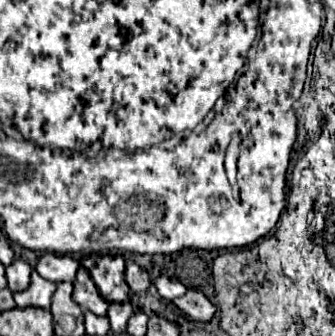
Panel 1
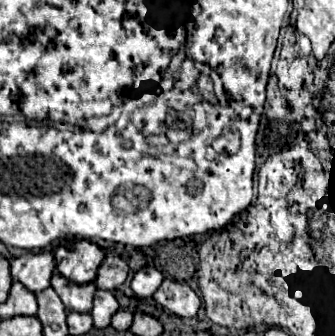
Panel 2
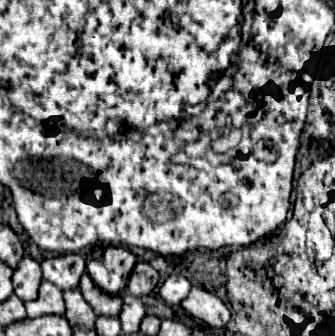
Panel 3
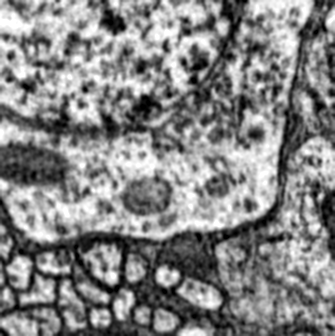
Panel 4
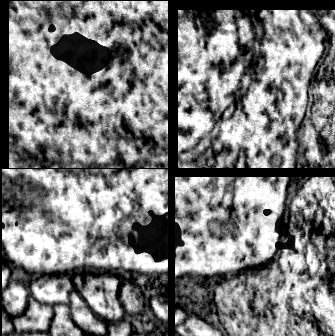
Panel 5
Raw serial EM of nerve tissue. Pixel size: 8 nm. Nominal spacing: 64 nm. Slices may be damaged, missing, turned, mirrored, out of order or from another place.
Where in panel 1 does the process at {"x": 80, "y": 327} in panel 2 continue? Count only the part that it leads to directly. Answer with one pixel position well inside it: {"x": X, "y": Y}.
{"x": 97, "y": 327}

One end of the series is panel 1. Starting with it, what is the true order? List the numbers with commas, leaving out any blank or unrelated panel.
1, 5, 4, 3, 2

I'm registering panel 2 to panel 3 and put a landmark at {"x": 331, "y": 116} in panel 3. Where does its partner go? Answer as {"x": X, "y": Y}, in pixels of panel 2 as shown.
{"x": 291, "y": 101}

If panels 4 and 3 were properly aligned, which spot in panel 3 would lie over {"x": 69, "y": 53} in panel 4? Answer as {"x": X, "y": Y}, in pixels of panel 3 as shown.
{"x": 86, "y": 63}

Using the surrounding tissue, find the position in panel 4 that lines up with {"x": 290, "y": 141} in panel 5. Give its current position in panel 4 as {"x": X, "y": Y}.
{"x": 283, "y": 98}

